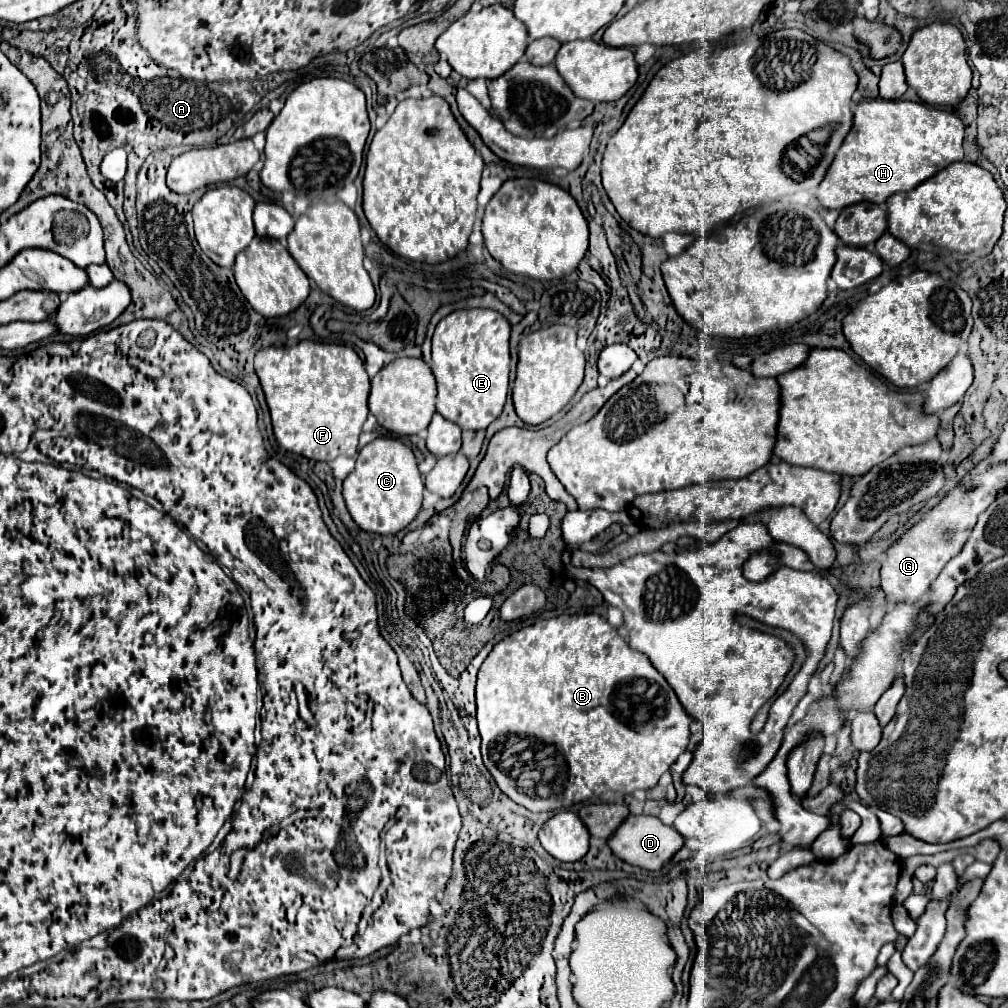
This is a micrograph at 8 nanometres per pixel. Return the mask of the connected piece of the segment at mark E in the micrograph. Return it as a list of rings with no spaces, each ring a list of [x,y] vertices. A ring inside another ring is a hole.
[[[460,309],[446,315],[432,337],[432,373],[438,385],[436,411],[448,421],[454,421],[462,429],[486,429],[506,403],[510,383],[510,321],[494,309]]]

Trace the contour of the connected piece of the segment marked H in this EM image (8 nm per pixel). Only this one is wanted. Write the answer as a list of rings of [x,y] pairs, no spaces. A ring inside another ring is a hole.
[[[904,99],[858,103],[854,107],[852,129],[826,171],[824,181],[818,185],[816,197],[822,207],[834,211],[860,201],[884,205],[890,195],[910,191],[950,163],[962,161],[962,139],[964,123],[948,111]]]

